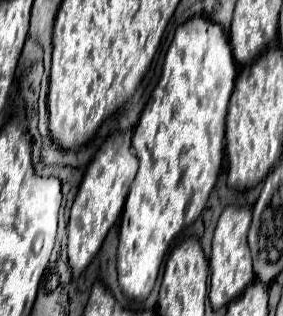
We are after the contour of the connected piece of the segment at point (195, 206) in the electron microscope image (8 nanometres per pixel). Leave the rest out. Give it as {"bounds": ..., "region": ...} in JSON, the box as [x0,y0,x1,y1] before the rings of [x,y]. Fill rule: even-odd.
{"bounds":[117,16,237,300],"region":[[[193,16],[177,28],[175,38],[165,54],[161,78],[141,112],[133,136],[133,146],[139,158],[139,172],[133,180],[131,192],[123,208],[117,252],[119,286],[127,298],[145,300],[149,296],[173,238],[181,232],[183,226],[193,224],[205,208],[223,160],[225,116],[235,76],[237,64],[233,60],[229,40],[219,24],[215,24],[207,16]]]}

